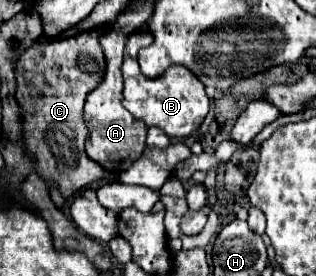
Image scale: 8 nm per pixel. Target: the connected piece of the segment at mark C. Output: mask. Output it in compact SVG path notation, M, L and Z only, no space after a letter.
M98 25L80 31L62 43L30 47L20 55L20 63L16 65L16 99L24 119L24 145L36 155L36 171L42 181L50 187L58 187L64 199L70 199L76 191L84 189L84 185L106 179L104 169L84 153L88 129L82 117L86 95L104 79L106 57L100 45L104 35L106 25Z

